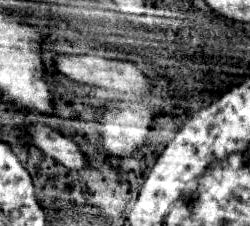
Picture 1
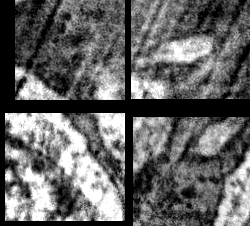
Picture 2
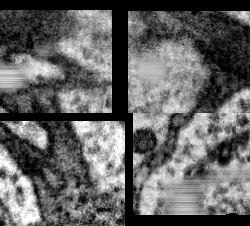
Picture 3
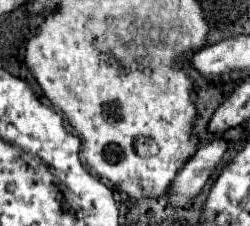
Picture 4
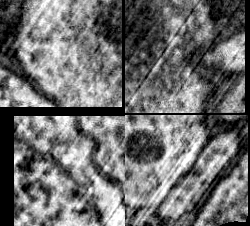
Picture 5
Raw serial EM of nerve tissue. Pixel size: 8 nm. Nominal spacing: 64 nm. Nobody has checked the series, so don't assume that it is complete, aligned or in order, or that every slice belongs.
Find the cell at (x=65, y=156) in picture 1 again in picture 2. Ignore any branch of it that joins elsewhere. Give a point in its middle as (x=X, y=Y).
(x=217, y=136)

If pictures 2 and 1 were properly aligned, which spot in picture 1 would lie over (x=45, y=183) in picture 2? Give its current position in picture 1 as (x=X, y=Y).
(x=209, y=188)

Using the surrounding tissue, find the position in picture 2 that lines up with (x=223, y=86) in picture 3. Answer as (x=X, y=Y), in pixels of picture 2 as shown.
(x=42, y=62)

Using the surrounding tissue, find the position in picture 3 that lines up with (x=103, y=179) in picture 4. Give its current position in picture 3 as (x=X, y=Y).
(x=153, y=167)

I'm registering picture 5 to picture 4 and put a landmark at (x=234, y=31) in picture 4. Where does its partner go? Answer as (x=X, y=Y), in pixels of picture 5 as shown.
(x=229, y=31)

